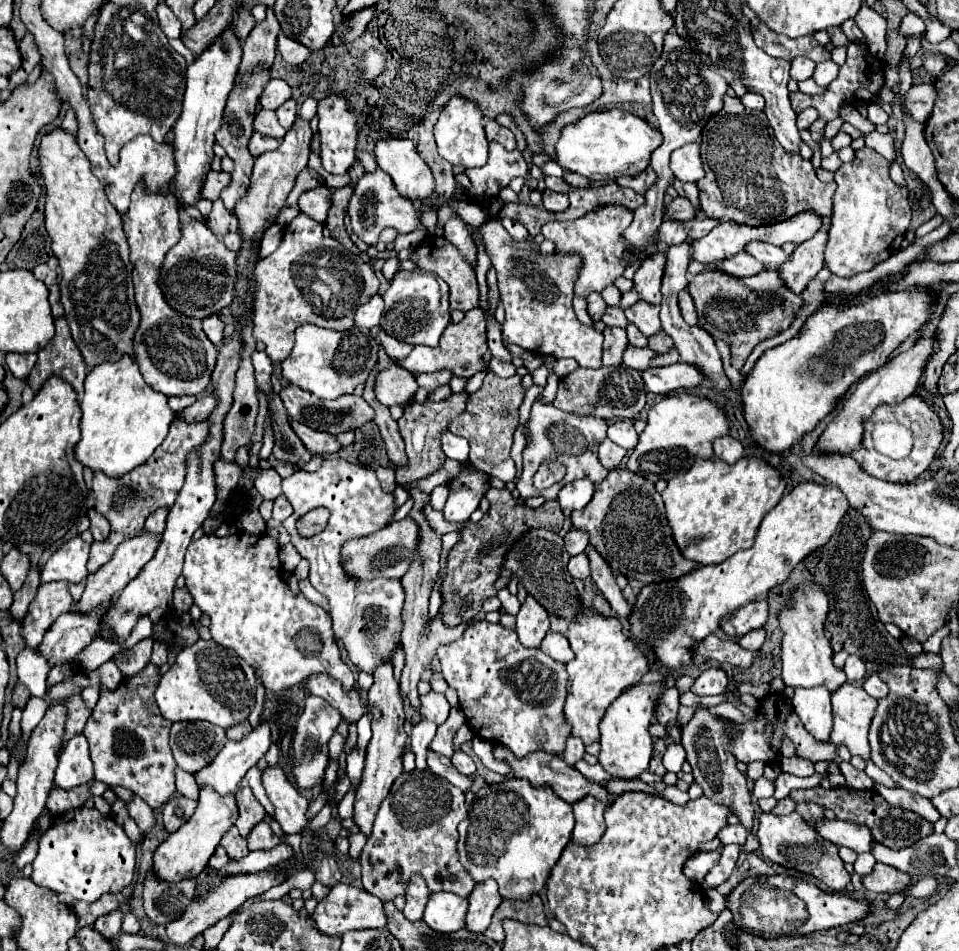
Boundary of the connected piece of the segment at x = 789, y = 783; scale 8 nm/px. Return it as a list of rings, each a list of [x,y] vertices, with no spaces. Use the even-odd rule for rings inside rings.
[[[782,772],[778,778],[776,778],[776,792],[774,792],[774,798],[776,800],[782,800],[786,798],[792,790],[798,790],[798,788],[816,788],[820,786],[824,774],[812,774],[808,778],[798,778],[794,774],[786,774]]]

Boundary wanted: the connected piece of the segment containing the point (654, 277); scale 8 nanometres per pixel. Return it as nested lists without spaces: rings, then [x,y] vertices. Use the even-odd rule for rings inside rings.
[[[658,252],[656,258],[648,258],[648,262],[642,262],[642,266],[636,270],[632,282],[634,282],[634,290],[638,292],[642,302],[660,304],[662,272],[664,272],[664,254],[662,252]]]

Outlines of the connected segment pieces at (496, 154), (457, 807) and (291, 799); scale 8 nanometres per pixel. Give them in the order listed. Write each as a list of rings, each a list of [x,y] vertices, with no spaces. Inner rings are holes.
[[[490,142],[486,166],[466,170],[466,176],[470,178],[472,184],[468,188],[468,196],[472,202],[484,204],[496,194],[500,194],[500,190],[506,188],[512,178],[516,176],[524,178],[526,174],[528,174],[528,166],[518,150],[508,152],[498,142]]]
[[[432,770],[402,772],[388,798],[382,802],[372,836],[368,838],[362,856],[362,886],[366,892],[378,896],[382,902],[392,902],[396,896],[404,896],[412,876],[420,874],[430,892],[452,892],[460,898],[468,898],[476,882],[468,876],[466,868],[458,860],[458,824],[466,818],[464,792],[444,778],[436,778]]]
[[[280,766],[266,768],[266,772],[262,774],[262,784],[276,808],[276,822],[280,824],[282,832],[302,834],[308,826],[304,814],[310,802],[304,796],[300,796],[300,792],[286,780]]]

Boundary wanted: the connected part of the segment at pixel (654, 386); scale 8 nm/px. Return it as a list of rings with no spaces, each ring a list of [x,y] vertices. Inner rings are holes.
[[[678,362],[664,368],[648,368],[642,372],[642,380],[644,380],[646,392],[668,394],[676,388],[698,386],[704,380],[704,376],[700,374],[700,370],[696,370],[696,366]]]

